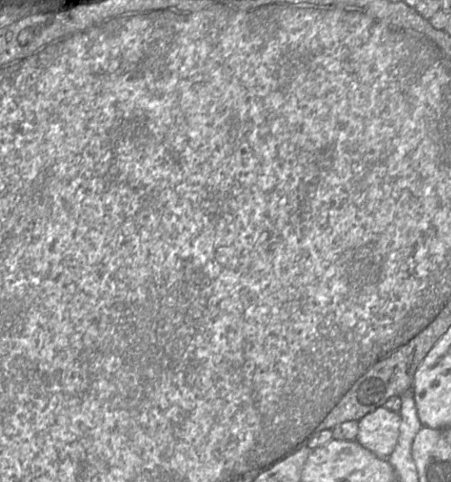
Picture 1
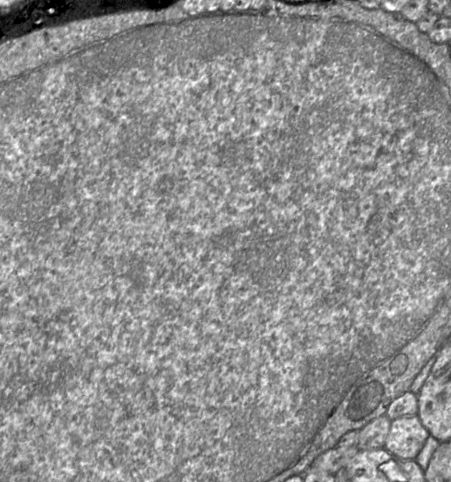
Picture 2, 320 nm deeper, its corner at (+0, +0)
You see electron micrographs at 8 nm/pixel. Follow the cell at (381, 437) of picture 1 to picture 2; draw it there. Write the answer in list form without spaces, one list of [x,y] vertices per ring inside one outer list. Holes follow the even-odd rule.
[[[417,415],[391,420],[384,447],[402,460],[415,460],[430,435]]]

